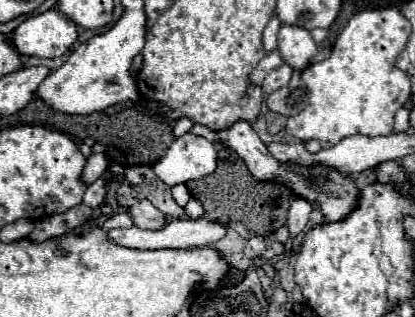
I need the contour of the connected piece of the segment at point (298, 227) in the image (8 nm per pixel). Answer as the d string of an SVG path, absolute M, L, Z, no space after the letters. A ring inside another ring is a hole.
M293 198L291 208L289 208L289 218L287 218L287 228L289 228L289 232L291 232L289 240L285 242L285 250L287 250L287 252L293 248L293 238L295 238L297 234L301 234L303 228L307 226L311 210L313 210L313 206L311 206L307 200Z

